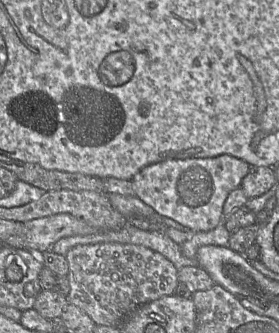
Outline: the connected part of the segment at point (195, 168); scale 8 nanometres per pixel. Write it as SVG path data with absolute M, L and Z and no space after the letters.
M228 154L210 158L168 159L144 167L131 181L135 196L155 212L191 231L207 232L222 222L227 196L241 187L250 169L246 161Z

